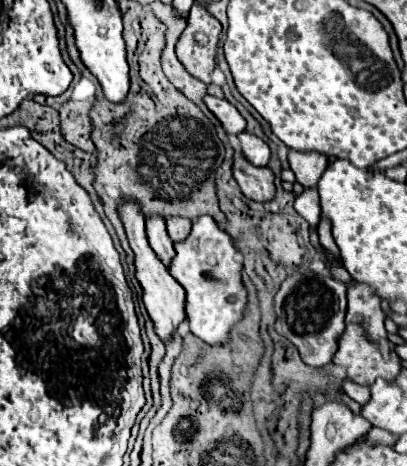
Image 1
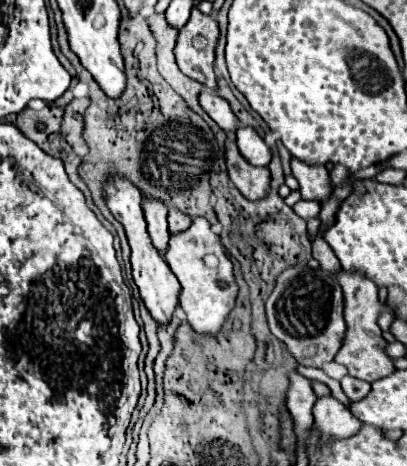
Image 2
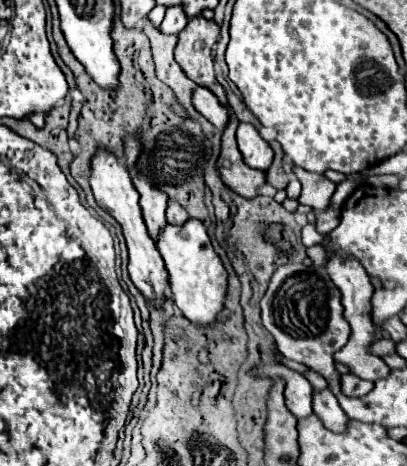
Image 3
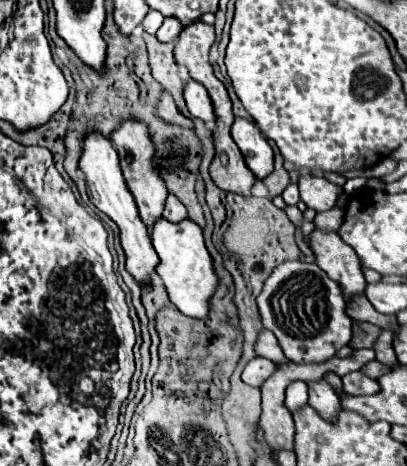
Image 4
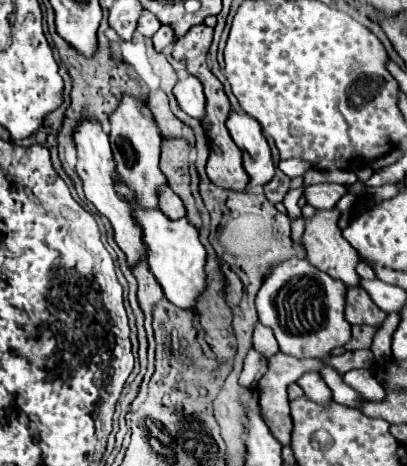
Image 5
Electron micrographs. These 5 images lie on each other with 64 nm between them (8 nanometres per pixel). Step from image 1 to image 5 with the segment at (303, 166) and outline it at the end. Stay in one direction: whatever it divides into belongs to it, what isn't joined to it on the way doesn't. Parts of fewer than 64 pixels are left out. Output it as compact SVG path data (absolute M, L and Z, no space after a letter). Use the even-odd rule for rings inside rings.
M314 184L304 190L306 202L310 202L318 210L334 208L344 194L348 194L346 186L340 186L340 184Z

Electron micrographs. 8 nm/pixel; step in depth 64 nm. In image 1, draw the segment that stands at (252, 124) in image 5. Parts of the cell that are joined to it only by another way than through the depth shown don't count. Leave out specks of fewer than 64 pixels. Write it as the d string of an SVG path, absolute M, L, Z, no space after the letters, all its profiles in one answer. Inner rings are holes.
M244 130L244 132L238 134L238 140L240 140L240 146L242 146L242 154L254 166L266 166L268 164L270 148L268 148L268 144L262 138L258 138L258 136L254 136L254 134Z

